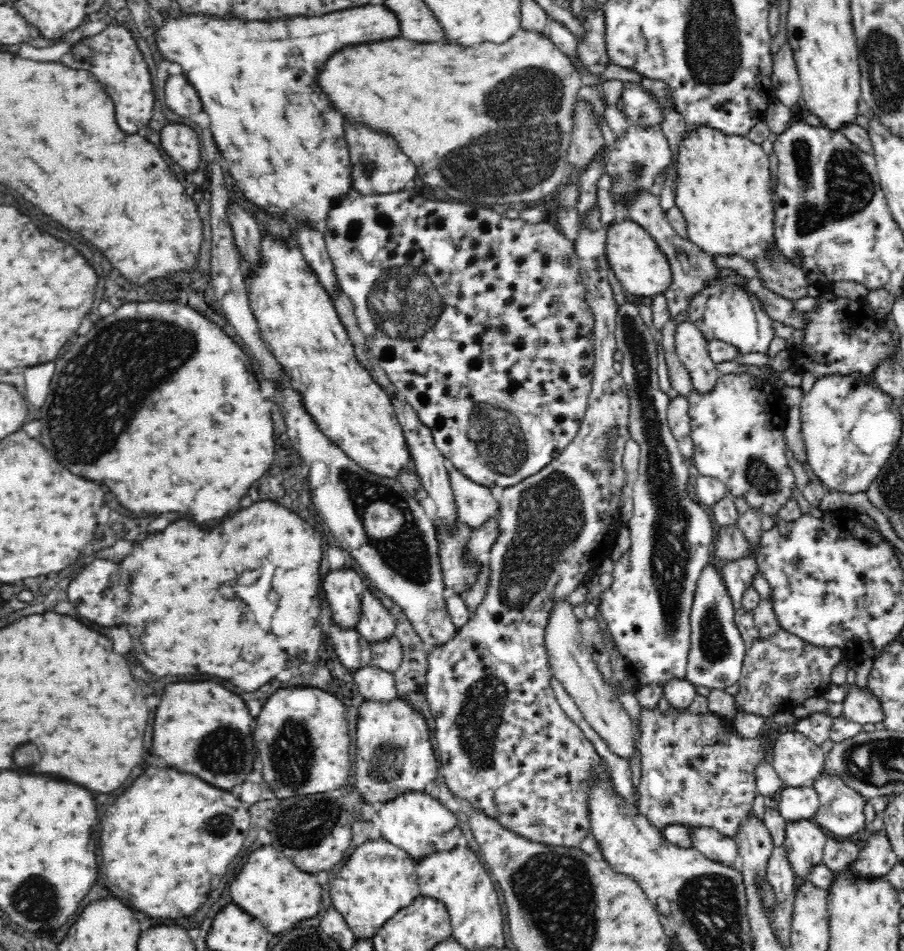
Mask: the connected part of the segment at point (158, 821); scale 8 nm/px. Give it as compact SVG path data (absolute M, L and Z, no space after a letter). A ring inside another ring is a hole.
M148 768L112 806L108 806L102 818L100 850L104 872L108 880L128 896L130 906L136 910L154 918L192 916L222 882L228 866L242 850L250 828L248 808L248 803L234 798L230 792L214 788L192 774L182 774L172 768Z

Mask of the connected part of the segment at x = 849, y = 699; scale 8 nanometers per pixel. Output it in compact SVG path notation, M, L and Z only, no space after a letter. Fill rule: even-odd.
M848 684L848 692L841 703L843 714L848 717L848 721L860 725L877 723L879 726L883 722L882 705L867 686Z

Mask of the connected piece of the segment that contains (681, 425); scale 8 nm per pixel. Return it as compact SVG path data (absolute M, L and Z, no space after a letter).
M671 394L670 404L666 410L666 421L672 435L678 442L678 448L685 458L691 458L694 452L694 443L690 437L690 417L688 414L689 402L686 396Z

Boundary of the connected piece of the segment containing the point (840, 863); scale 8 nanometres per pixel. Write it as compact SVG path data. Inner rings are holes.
M826 836L821 864L833 872L844 872L851 863L858 859L858 852L860 852L858 841L840 842L839 839L827 838Z

